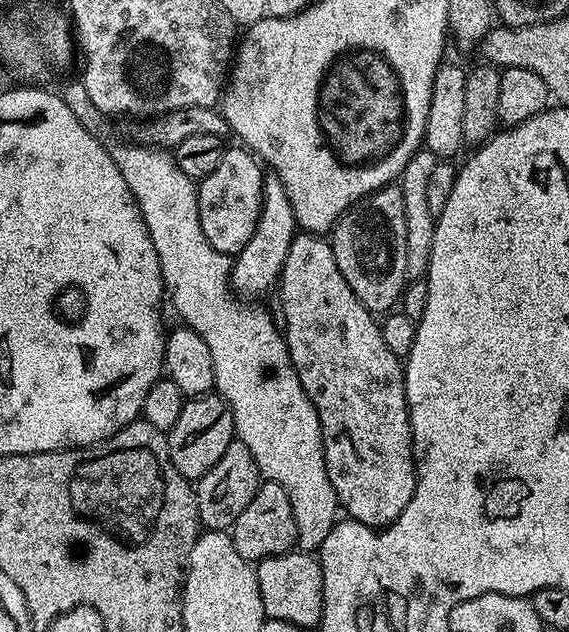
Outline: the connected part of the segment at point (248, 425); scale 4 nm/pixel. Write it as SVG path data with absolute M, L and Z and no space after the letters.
M136 141L113 146L111 153L114 165L118 165L118 173L122 173L126 185L130 185L130 193L134 193L134 201L140 207L144 224L150 233L154 253L158 253L158 265L162 269L167 298L170 303L172 299L177 313L184 318L181 319L183 326L201 335L210 349L210 357L214 357L214 391L228 404L235 438L246 445L246 449L250 449L261 476L267 482L277 483L286 489L286 497L290 497L294 521L298 525L296 542L299 550L305 553L319 552L322 541L326 541L326 533L330 533L338 521L338 504L334 485L330 485L330 477L326 473L318 413L306 389L302 389L302 381L298 381L298 373L288 352L288 343L284 340L277 320L275 323L271 313L256 304L259 302L245 301L230 290L233 260L218 253L218 249L206 241L198 221L197 184L186 177L182 169L178 169L175 154L164 149L149 149Z

